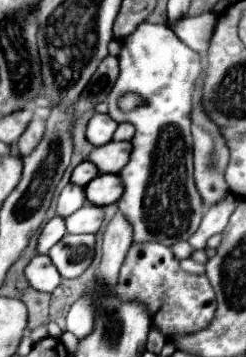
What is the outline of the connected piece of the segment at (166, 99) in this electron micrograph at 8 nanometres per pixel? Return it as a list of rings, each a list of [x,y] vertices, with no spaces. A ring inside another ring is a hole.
[[[145,21],[123,39],[119,67],[119,79],[107,99],[109,115],[117,123],[129,121],[137,131],[131,141],[131,161],[119,173],[125,193],[117,205],[133,227],[133,243],[155,241],[171,247],[197,231],[205,211],[193,183],[193,139],[189,117],[203,75],[201,55],[189,49],[167,25]],[[125,93],[139,95],[143,105],[133,111],[121,111],[117,99]]]

